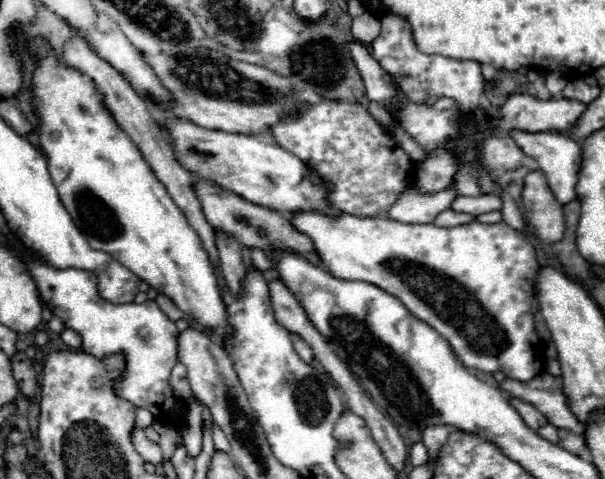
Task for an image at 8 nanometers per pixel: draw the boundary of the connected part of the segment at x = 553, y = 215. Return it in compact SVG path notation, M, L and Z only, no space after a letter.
M535 170L525 176L525 214L529 224L535 228L537 236L547 242L559 242L563 238L565 220L563 206L555 200L545 174Z

